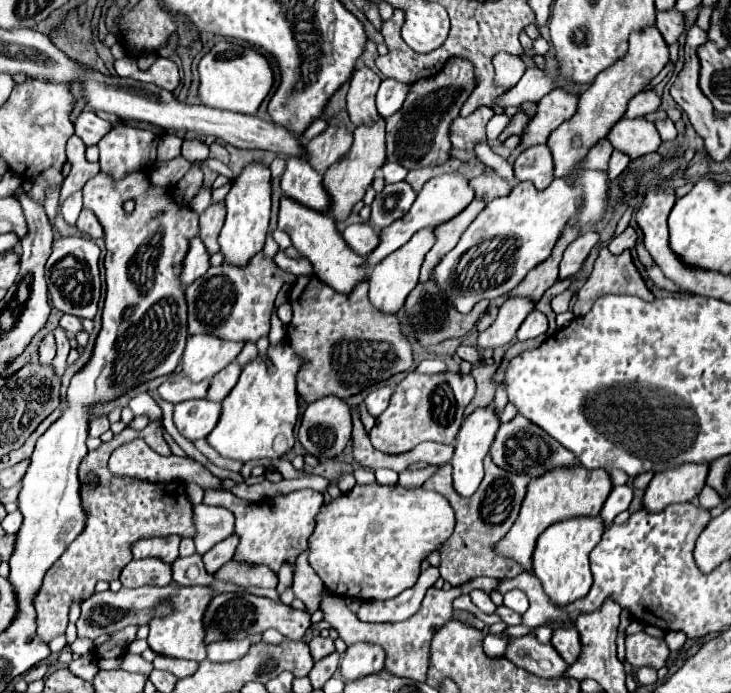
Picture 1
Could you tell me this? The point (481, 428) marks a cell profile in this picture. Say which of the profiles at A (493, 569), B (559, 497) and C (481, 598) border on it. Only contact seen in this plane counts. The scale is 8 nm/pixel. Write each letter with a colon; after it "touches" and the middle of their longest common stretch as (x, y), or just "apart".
A: touches (478, 486)
B: apart
C: apart

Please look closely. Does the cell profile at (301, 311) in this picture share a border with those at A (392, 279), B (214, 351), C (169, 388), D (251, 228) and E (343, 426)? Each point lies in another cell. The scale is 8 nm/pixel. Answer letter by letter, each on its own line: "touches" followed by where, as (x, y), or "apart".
A: touches (371, 303)
B: apart
C: apart
D: apart
E: touches (324, 396)

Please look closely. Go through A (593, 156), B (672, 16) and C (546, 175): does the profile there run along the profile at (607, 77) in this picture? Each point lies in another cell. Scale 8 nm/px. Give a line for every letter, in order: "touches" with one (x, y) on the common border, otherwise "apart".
A: touches (589, 149)
B: touches (661, 34)
C: touches (552, 158)

